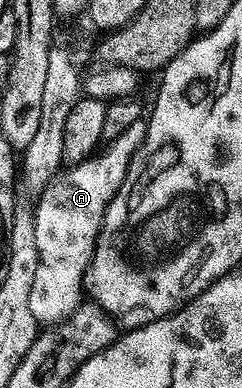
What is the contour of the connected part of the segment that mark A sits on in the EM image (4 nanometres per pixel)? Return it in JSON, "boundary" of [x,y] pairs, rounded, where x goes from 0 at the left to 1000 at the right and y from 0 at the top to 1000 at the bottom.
{"boundary":[[[591,304],[554,312],[554,322],[442,361],[446,381],[438,369],[409,394],[236,441],[161,495],[165,515],[153,510],[140,523],[157,704],[140,704],[140,737],[124,745],[124,807],[140,807],[153,835],[227,838],[331,789],[347,709],[364,701],[413,585],[430,577],[430,552],[512,472],[545,399],[595,371],[607,340],[612,322]]]}

